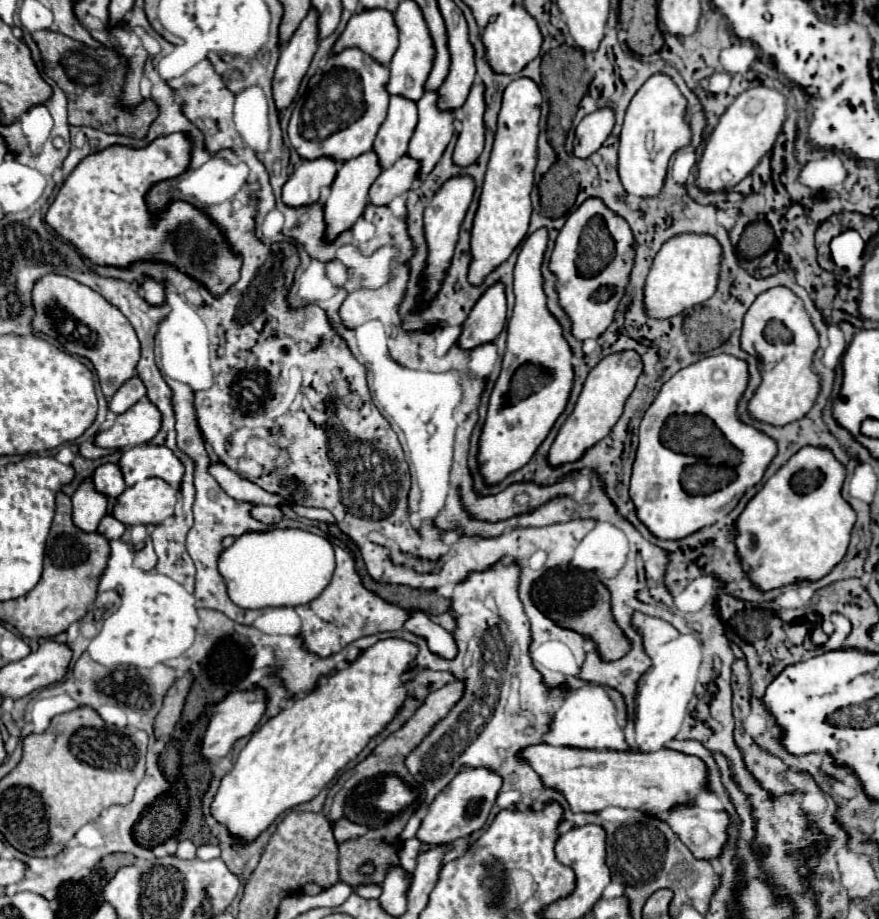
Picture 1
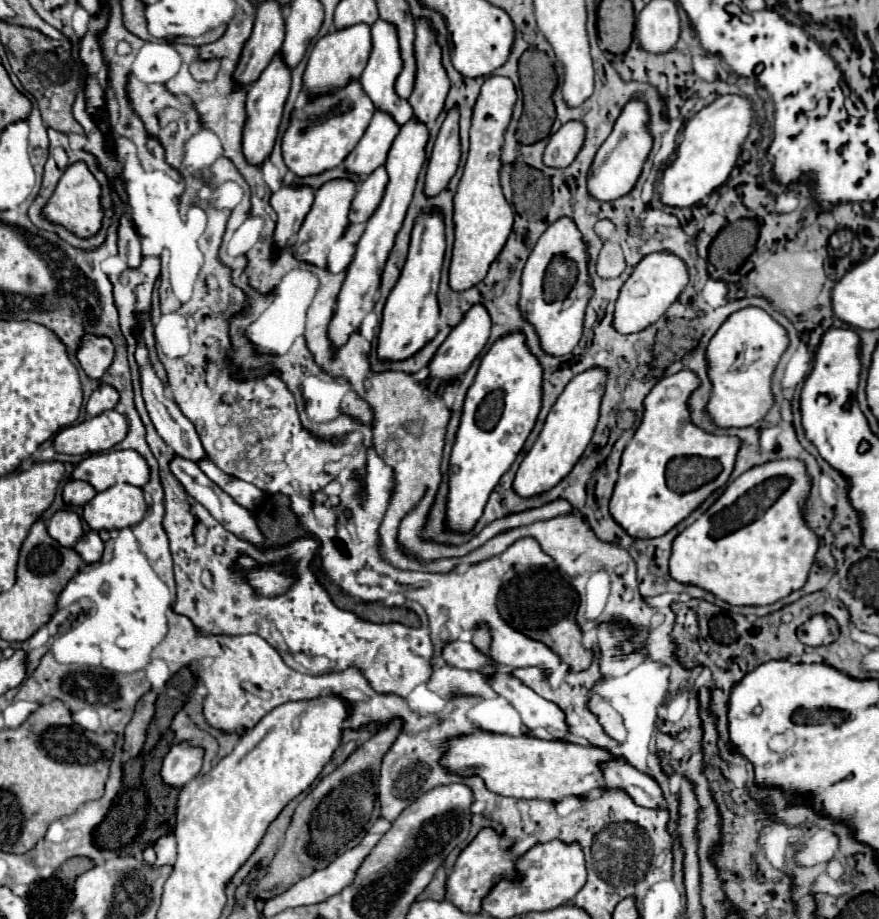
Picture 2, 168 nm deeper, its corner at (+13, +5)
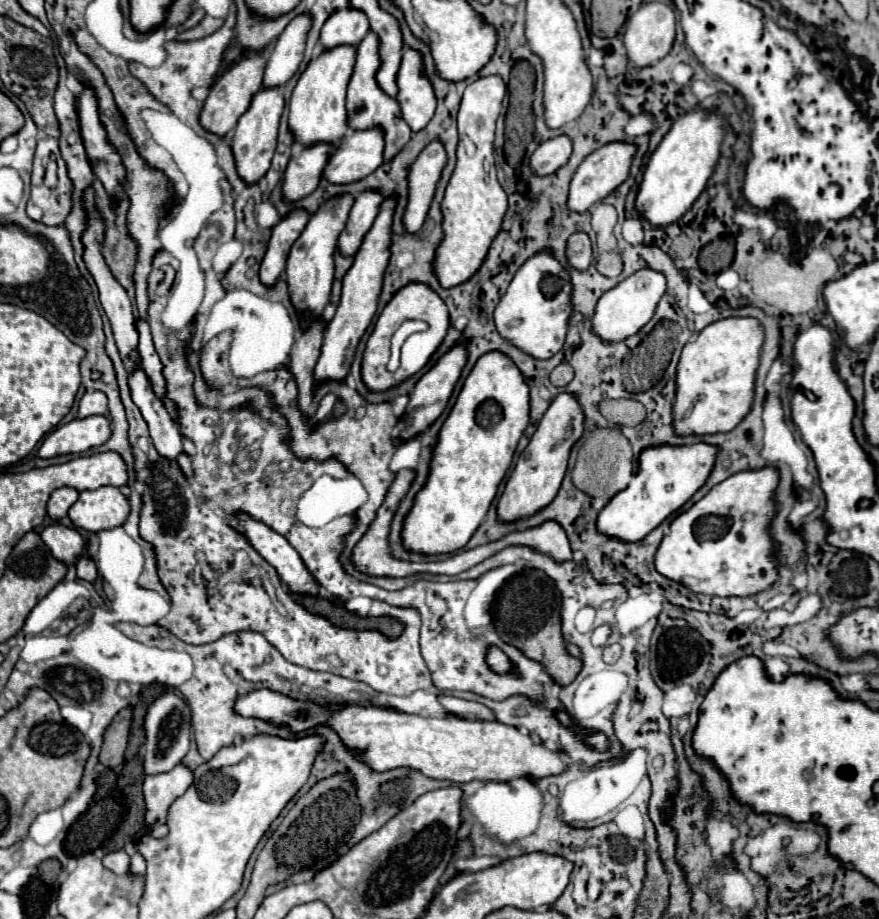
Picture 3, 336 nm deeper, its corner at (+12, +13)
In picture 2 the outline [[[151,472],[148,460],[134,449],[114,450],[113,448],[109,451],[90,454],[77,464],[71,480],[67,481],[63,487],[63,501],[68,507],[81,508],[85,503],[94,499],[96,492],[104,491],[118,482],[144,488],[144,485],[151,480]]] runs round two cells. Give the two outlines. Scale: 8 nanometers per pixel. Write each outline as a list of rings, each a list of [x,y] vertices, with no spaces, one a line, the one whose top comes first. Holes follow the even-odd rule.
[[[134,449],[103,451],[90,454],[77,464],[71,480],[88,481],[96,491],[104,491],[124,482],[144,488],[149,483],[151,467],[148,460]]]
[[[69,480],[63,487],[63,501],[68,507],[81,508],[94,499],[96,488],[88,481],[84,480]]]

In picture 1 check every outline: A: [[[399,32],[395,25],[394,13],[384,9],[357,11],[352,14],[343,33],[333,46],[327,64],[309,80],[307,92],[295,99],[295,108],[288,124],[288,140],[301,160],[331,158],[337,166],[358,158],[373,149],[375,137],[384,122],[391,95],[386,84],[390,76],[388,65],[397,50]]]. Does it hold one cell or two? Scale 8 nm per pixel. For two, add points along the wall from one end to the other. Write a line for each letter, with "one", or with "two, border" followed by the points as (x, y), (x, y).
A: two, border (332, 53), (338, 53), (347, 47), (358, 47), (378, 63), (387, 66)

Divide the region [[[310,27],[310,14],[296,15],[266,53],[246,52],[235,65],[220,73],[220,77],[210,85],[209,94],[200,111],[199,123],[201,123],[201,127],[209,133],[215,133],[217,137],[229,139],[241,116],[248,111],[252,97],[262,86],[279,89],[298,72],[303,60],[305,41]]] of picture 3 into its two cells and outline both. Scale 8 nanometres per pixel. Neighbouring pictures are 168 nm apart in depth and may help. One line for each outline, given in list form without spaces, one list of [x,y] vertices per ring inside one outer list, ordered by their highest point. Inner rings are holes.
[[[310,14],[296,15],[265,55],[263,87],[280,88],[298,72],[305,52]]]
[[[246,52],[243,58],[230,69],[220,73],[220,77],[210,85],[199,119],[205,131],[215,133],[217,137],[229,139],[241,116],[248,111],[252,97],[263,86],[265,55],[265,52]]]

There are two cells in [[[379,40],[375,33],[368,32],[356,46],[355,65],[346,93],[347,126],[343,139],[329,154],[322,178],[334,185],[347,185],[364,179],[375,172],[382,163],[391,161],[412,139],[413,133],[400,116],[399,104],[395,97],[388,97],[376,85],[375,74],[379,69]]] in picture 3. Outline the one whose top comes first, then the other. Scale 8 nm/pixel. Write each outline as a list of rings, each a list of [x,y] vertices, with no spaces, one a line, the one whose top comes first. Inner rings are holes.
[[[368,32],[363,41],[356,46],[355,65],[346,93],[347,126],[353,132],[379,131],[384,140],[383,160],[391,161],[401,152],[404,145],[412,139],[413,133],[400,116],[399,104],[395,97],[388,97],[376,85],[375,74],[379,69],[379,40],[375,33]]]
[[[348,128],[329,154],[322,178],[334,185],[347,185],[364,179],[384,163],[383,150],[384,140],[379,131],[353,132]]]

